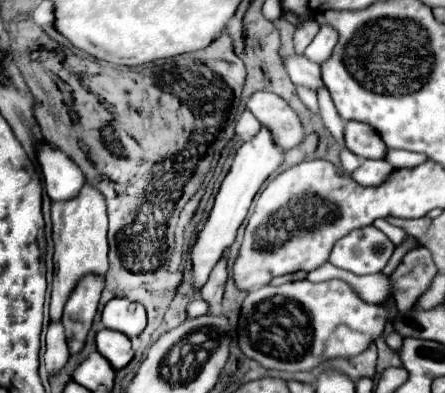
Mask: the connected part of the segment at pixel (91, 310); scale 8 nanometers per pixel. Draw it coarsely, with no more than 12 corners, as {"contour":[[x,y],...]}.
{"contour":[[87,274],[71,292],[63,324],[71,354],[79,352],[105,282]]}

